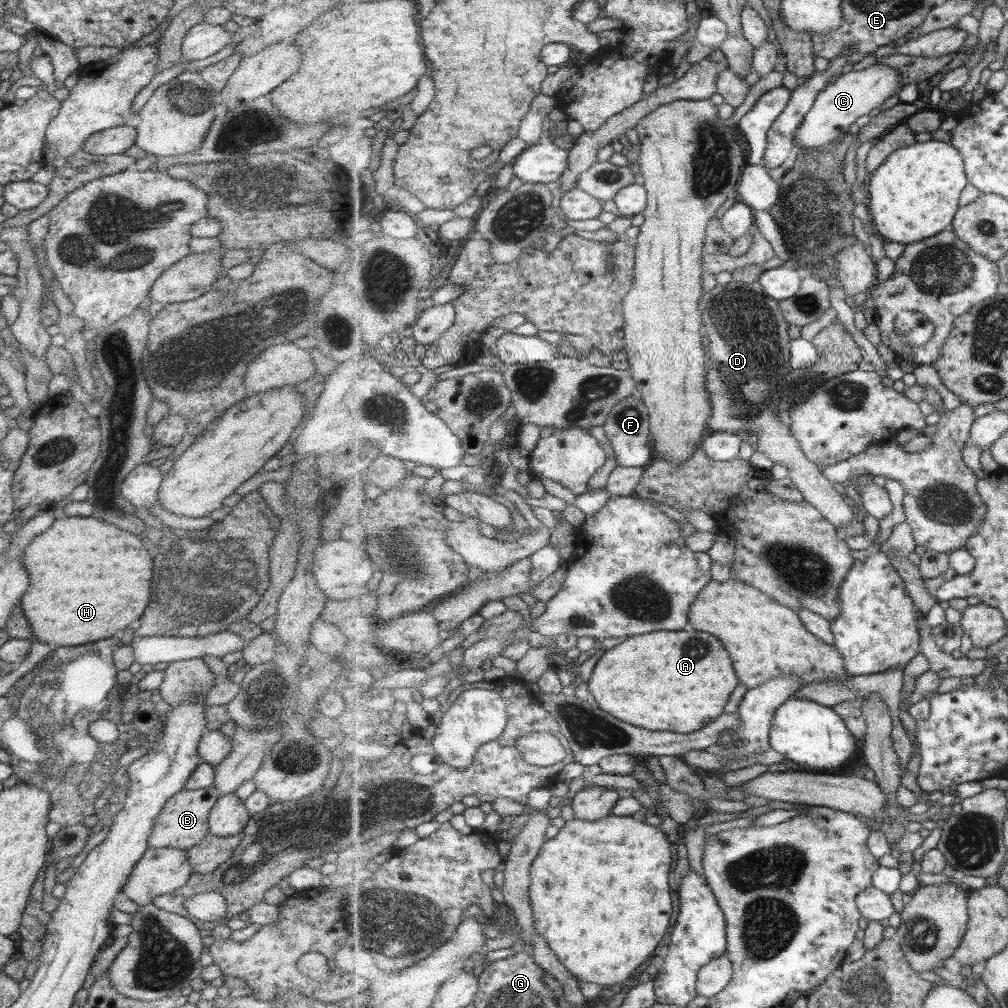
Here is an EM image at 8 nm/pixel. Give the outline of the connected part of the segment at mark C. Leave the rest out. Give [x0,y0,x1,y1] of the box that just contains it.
[796,63,902,151]

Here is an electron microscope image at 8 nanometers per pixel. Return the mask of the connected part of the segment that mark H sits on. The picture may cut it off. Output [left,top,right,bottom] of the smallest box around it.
[22,516,152,646]

